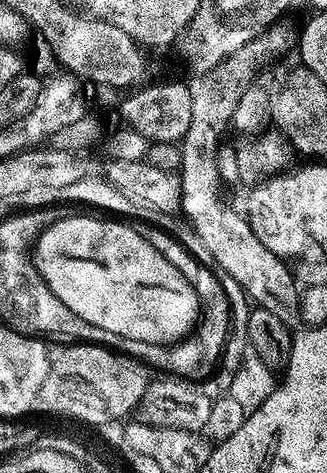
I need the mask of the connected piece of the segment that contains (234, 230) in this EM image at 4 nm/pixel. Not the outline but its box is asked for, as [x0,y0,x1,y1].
[179,20,299,314]

